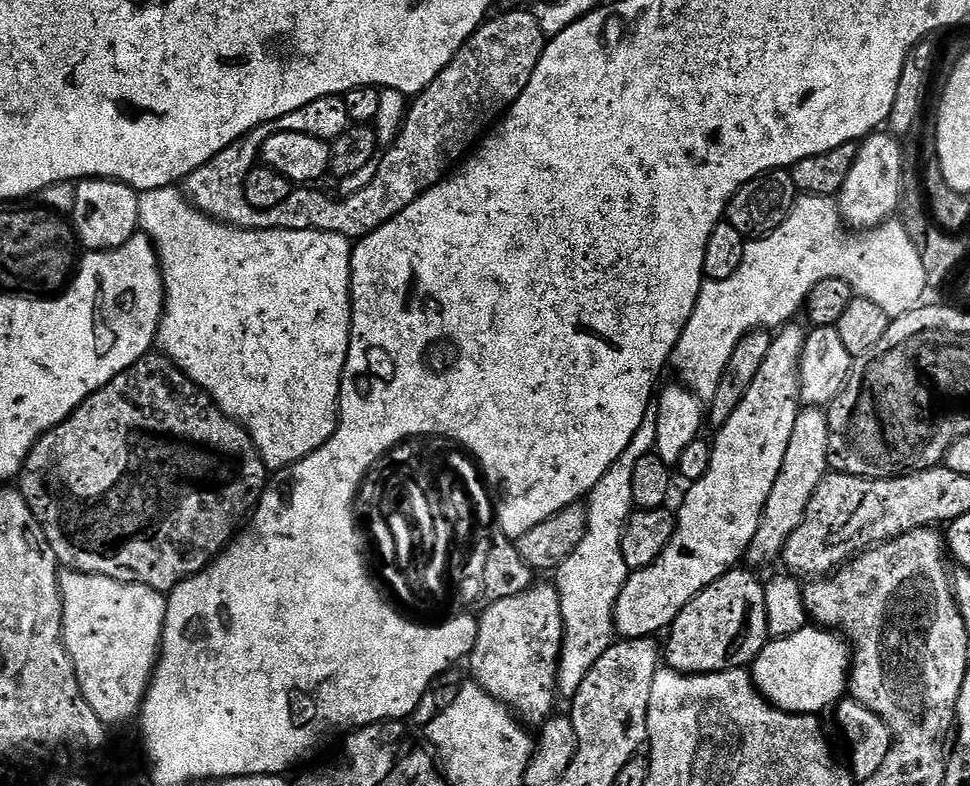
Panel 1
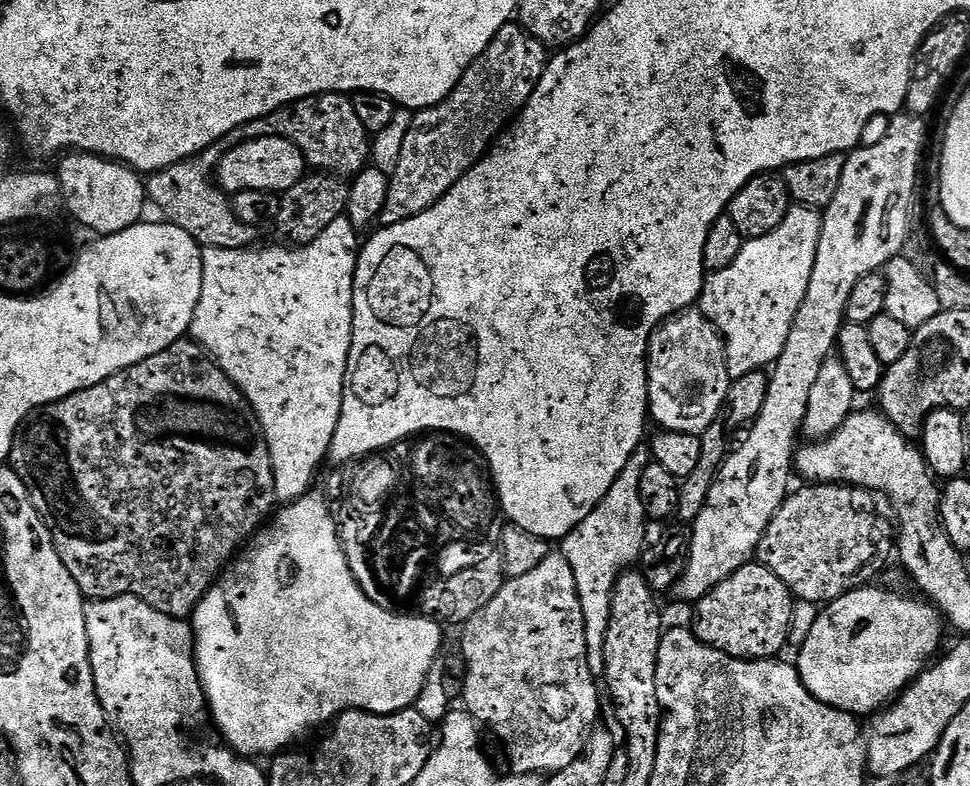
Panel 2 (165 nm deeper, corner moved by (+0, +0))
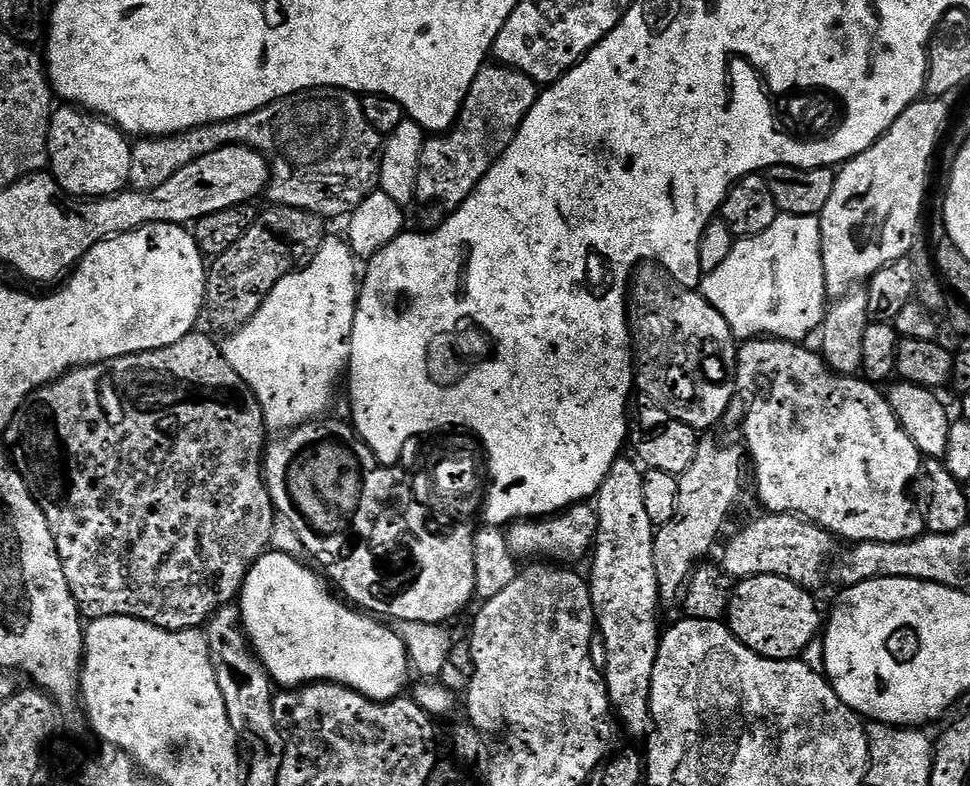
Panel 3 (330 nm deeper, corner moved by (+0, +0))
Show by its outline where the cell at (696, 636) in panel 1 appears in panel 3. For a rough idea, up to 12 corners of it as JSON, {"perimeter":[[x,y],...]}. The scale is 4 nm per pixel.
{"perimeter":[[747,576],[726,623],[759,656],[795,660],[822,632],[807,587]]}

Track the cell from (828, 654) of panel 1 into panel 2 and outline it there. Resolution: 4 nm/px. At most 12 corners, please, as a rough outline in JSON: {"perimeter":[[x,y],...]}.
{"perimeter":[[855,588],[798,650],[812,697],[857,718],[941,651],[923,599]]}

